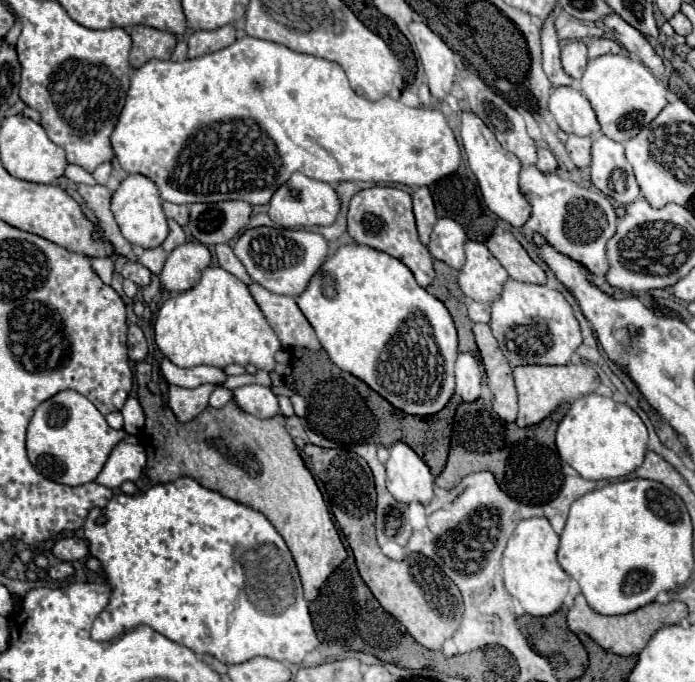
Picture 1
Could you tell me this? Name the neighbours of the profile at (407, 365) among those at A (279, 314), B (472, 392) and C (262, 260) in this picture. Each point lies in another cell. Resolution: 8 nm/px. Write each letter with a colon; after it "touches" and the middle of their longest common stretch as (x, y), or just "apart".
A: touches (309, 323)
B: touches (454, 374)
C: touches (313, 275)

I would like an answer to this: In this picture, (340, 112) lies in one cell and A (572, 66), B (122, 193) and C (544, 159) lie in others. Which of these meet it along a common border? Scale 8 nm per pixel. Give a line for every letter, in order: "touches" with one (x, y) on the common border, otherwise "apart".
A: apart
B: touches (151, 180)
C: apart

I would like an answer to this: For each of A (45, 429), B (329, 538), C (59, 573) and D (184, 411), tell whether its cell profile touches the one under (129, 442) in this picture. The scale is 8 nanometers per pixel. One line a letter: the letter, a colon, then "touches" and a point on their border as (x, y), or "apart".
A: touches (108, 456)
B: touches (146, 453)
C: apart
D: apart

